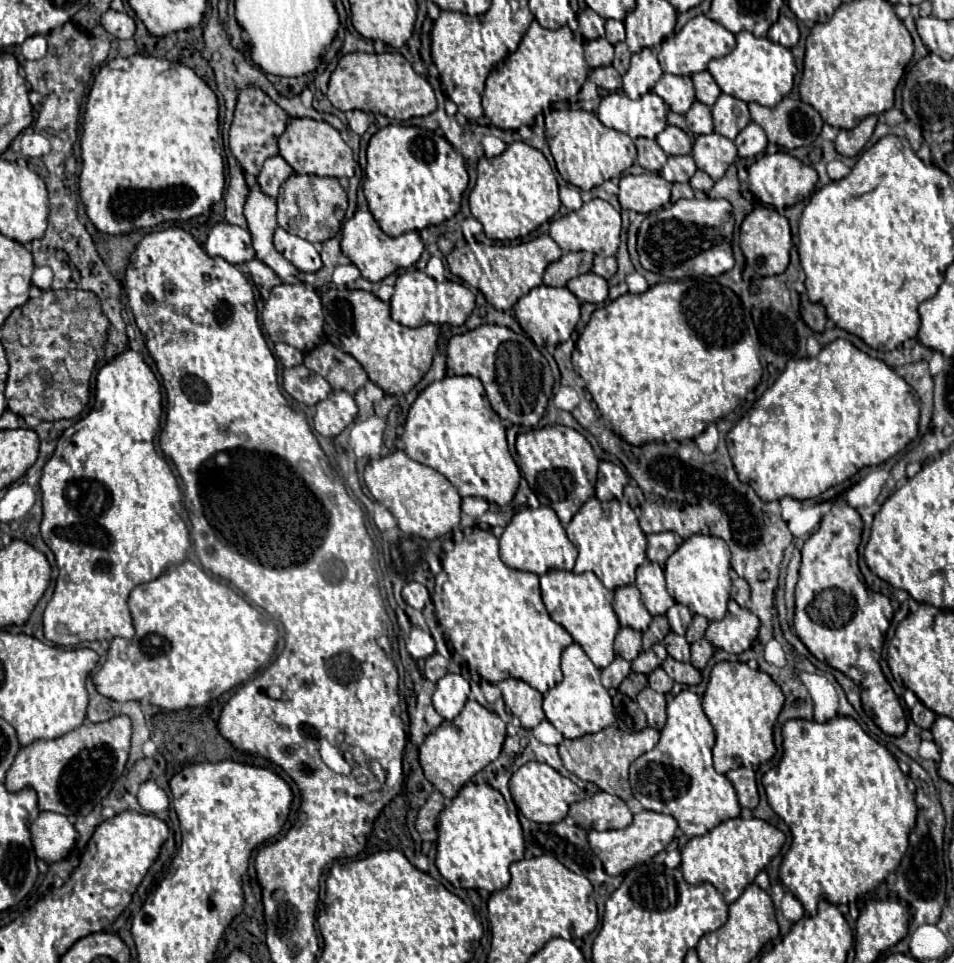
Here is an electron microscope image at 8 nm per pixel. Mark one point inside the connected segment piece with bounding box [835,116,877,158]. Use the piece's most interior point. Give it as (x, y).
(849, 143)

